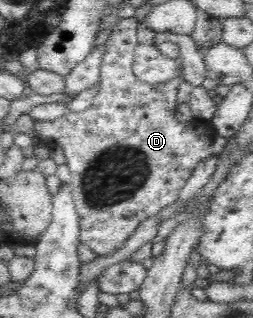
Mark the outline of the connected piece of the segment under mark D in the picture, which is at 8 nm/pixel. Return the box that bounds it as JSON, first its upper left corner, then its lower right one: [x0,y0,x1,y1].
[34,19,217,256]

